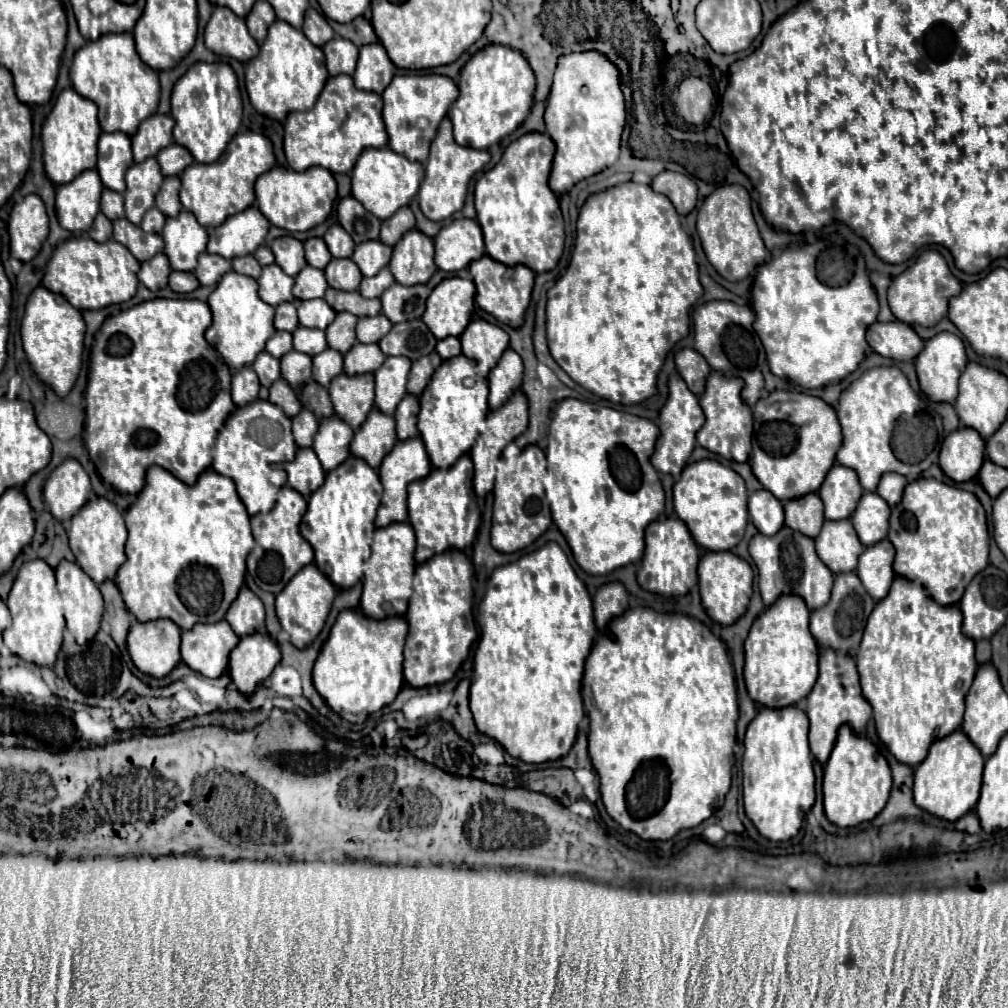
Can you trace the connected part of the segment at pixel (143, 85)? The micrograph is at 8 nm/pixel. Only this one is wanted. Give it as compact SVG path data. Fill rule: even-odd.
M107 33L97 41L87 41L73 57L69 71L73 89L99 107L103 131L123 131L133 135L137 125L157 111L159 77L157 71L141 61L131 33Z

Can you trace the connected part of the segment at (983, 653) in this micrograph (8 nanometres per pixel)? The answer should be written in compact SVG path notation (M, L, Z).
M987 639L975 641L975 649L977 649L977 661L979 663L989 663L991 661L991 645L989 645Z

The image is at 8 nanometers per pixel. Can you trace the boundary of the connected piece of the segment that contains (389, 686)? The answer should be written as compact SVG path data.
M355 609L341 611L315 661L315 689L341 717L353 717L357 713L371 715L379 711L389 705L403 687L405 637L407 621L403 617L385 617L377 621Z

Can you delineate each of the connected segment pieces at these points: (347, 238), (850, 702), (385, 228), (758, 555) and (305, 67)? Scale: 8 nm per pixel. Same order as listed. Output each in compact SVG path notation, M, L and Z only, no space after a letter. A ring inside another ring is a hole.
M339 223L329 227L323 239L333 257L351 257L351 251L355 249L351 235L347 235L347 231L343 231L343 227L339 227Z
M829 647L821 651L819 677L807 697L807 717L811 723L811 727L809 727L811 753L819 763L825 763L829 759L829 753L831 753L835 737L837 737L837 729L843 723L847 723L855 733L863 735L865 725L871 717L871 705L863 699L859 675L857 675L857 665L847 653L831 651Z
M405 205L401 207L395 215L391 215L389 219L385 219L381 223L381 241L387 245L395 245L403 233L411 231L415 227L415 217L411 213L411 209Z
M783 527L779 533L767 537L757 533L749 543L749 553L759 569L759 591L763 597L763 603L769 607L775 603L779 595L799 595L807 603L807 607L819 609L823 603L827 603L831 595L831 583L835 581L835 575L831 569L817 557L815 553L815 541L811 537L801 535L799 531L793 531L791 527Z
M275 19L275 23L271 23L267 39L261 43L259 55L247 61L245 69L247 93L253 107L259 113L279 121L283 121L291 111L311 109L327 77L329 73L325 69L323 51L315 47L301 29L295 29L281 19Z

